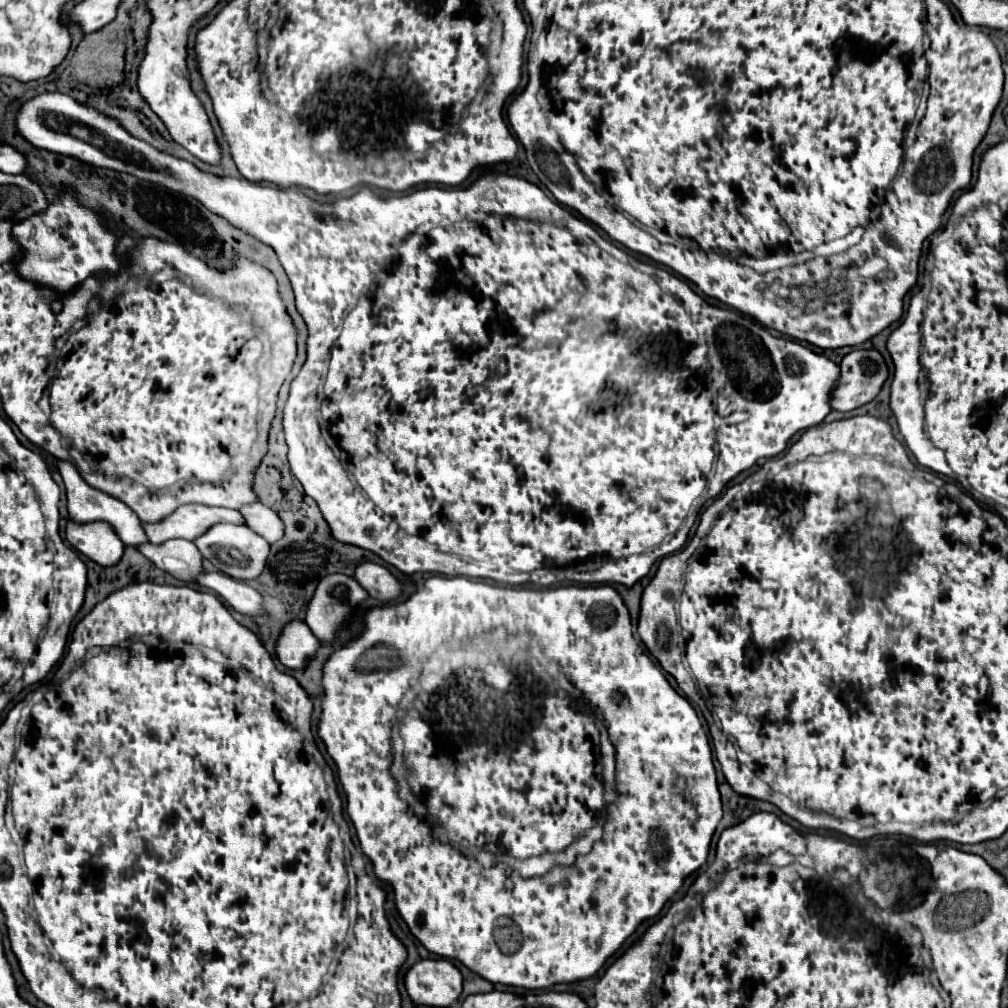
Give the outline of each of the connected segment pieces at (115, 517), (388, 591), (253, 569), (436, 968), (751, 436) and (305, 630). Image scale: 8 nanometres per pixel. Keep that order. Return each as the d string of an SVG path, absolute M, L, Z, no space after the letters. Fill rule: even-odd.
M57 461L57 469L59 469L59 473L61 473L61 477L63 477L63 483L65 483L69 517L71 517L73 521L77 521L77 523L107 521L107 523L111 523L111 525L115 527L115 531L117 531L117 535L121 537L121 541L123 541L125 545L131 545L131 547L137 547L137 545L141 545L141 543L147 541L139 517L137 517L123 501L119 501L117 497L111 497L111 495L107 495L107 493L103 493L103 491L87 485L71 461Z
M359 563L355 567L355 581L363 585L369 593L369 597L377 601L393 601L401 595L401 583L383 567L377 563Z
M233 523L211 525L203 535L193 539L193 543L197 545L203 559L209 559L221 573L225 573L233 579L259 577L265 567L267 555L269 555L269 543L261 535L255 535L255 531L251 531L245 525L233 525Z
M447 959L417 961L405 973L405 989L415 1005L449 1007L461 995L463 977Z
M41 93L35 99L23 103L15 117L15 129L33 147L71 155L95 167L129 173L139 179L159 183L171 191L191 195L199 199L209 211L215 211L231 225L243 229L245 233L275 249L293 285L297 311L307 323L307 339L318 339L315 349L307 349L307 359L299 375L291 381L289 397L283 407L283 433L289 447L287 457L291 471L303 485L305 493L315 499L323 519L331 529L331 535L337 541L373 551L383 561L407 575L427 571L447 577L461 575L471 579L493 579L507 585L535 583L549 587L561 581L575 581L585 585L621 583L631 587L651 571L657 559L671 555L685 545L689 533L681 533L679 529L691 529L705 501L716 498L733 477L752 467L757 459L779 455L786 449L787 441L793 433L819 425L831 411L829 393L839 379L839 367L833 361L813 353L798 341L769 335L769 331L749 315L705 303L704 298L696 294L686 281L658 265L642 262L626 249L617 247L600 235L590 222L577 219L566 207L551 201L537 185L525 179L511 175L485 175L481 179L487 181L479 179L469 189L429 187L391 199L379 199L371 187L363 187L353 197L337 199L331 205L319 205L317 201L311 201L297 191L281 191L275 187L251 183L247 179L229 179L203 173L189 161L163 155L149 143L129 135L115 119L105 117L91 107L79 105L75 99L63 93ZM373 305L383 309L375 313ZM323 383L325 399L321 403L319 415L319 395L323 395ZM735 411L747 411L749 417L743 423L721 425L717 429L719 455L715 461L714 417L718 413L721 417L727 417ZM755 441L761 441L757 447L753 447L757 451L747 451Z
M295 621L283 627L275 643L275 653L279 663L287 669L301 669L305 667L305 659L313 657L317 647L319 639L311 633L311 629L303 621Z

